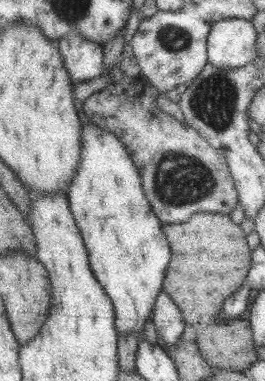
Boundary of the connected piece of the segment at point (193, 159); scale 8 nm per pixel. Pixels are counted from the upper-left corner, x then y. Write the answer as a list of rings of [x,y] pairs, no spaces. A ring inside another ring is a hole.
[[[121,52],[119,62],[113,68],[103,69],[102,75],[109,77],[109,83],[82,101],[82,112],[91,124],[111,132],[127,148],[130,159],[141,177],[141,187],[145,198],[159,222],[162,224],[183,223],[197,212],[225,215],[231,213],[239,203],[225,159],[195,129],[157,108],[155,98],[158,91],[149,84],[145,76],[141,75],[134,56],[127,56]]]

